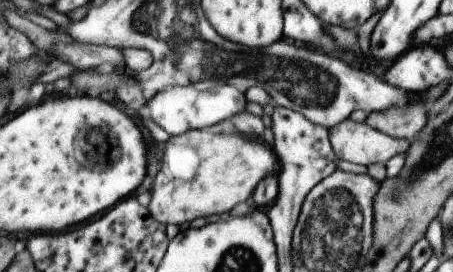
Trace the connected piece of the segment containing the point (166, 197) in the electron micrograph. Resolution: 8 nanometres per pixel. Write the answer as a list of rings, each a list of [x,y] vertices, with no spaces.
[[[226,121],[215,123],[201,130],[188,130],[177,136],[170,136],[163,145],[163,157],[159,160],[161,169],[155,175],[151,186],[151,200],[147,207],[151,217],[161,225],[180,226],[190,223],[197,217],[211,217],[228,213],[233,205],[242,203],[254,193],[255,187],[265,178],[276,175],[278,159],[275,153],[261,138],[239,134]]]

